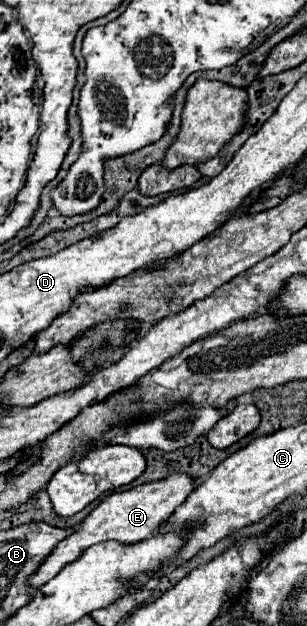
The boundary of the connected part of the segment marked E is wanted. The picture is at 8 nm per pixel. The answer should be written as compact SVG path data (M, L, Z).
M171 474L163 480L155 480L155 482L145 482L139 486L133 486L129 490L123 492L111 492L107 494L101 504L83 520L83 526L79 530L75 530L75 536L69 536L67 540L59 542L57 548L47 556L45 564L39 568L39 572L35 572L31 576L31 586L39 588L43 586L47 580L51 580L51 576L55 576L65 564L77 560L85 548L105 542L105 540L119 540L123 544L131 544L137 540L145 540L151 538L161 524L165 524L169 520L169 516L175 512L177 506L181 506L187 496L195 490L195 480L189 474Z

